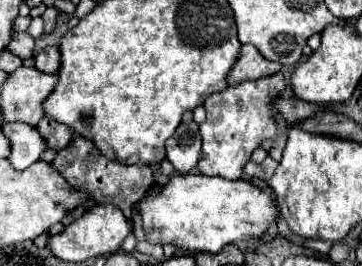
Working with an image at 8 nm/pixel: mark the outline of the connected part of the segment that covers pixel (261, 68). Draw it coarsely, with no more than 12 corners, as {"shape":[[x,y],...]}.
{"shape":[[244,45],[228,75],[230,85],[274,75],[280,63]]}

